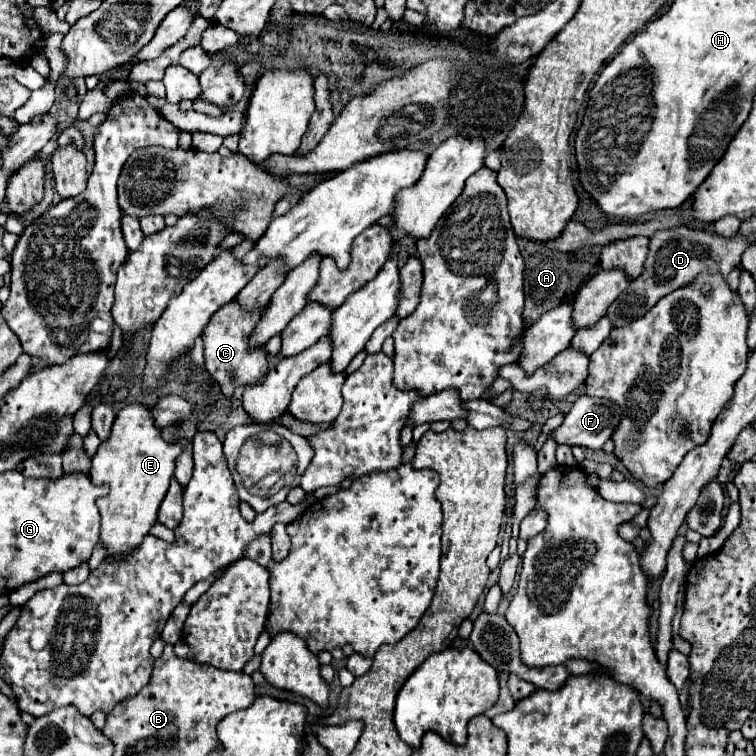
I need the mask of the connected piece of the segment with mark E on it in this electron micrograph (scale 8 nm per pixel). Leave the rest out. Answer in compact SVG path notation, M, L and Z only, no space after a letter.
M131 404L119 412L119 416L113 422L111 436L107 442L103 442L97 450L97 454L91 460L91 482L95 486L109 486L109 494L105 498L97 500L99 512L101 512L101 540L99 544L105 548L105 560L123 560L131 552L139 548L143 542L143 536L149 534L157 520L157 508L163 502L163 496L167 494L169 480L173 478L175 470L175 458L179 456L183 448L179 444L169 444L161 438L159 428L151 420L151 410L141 404Z

